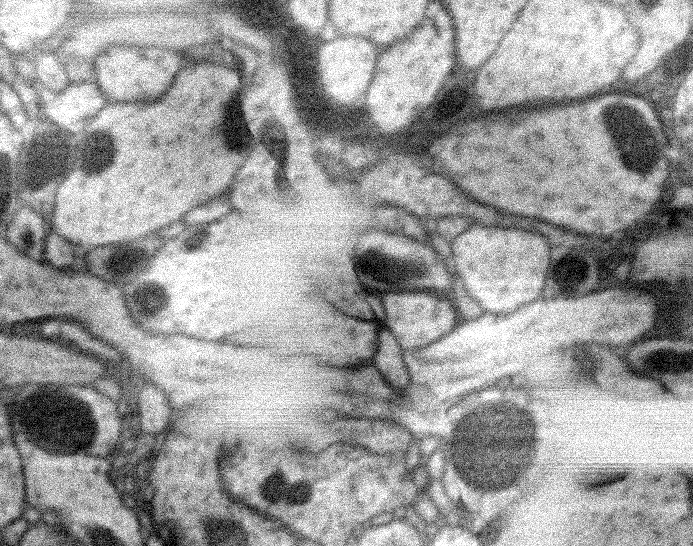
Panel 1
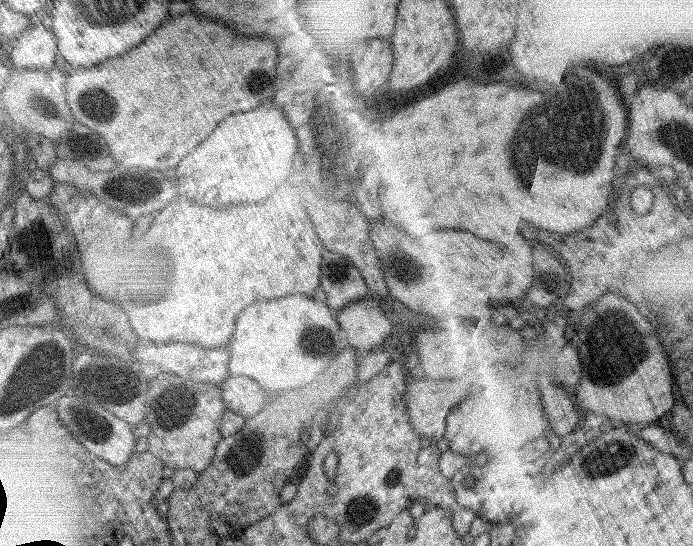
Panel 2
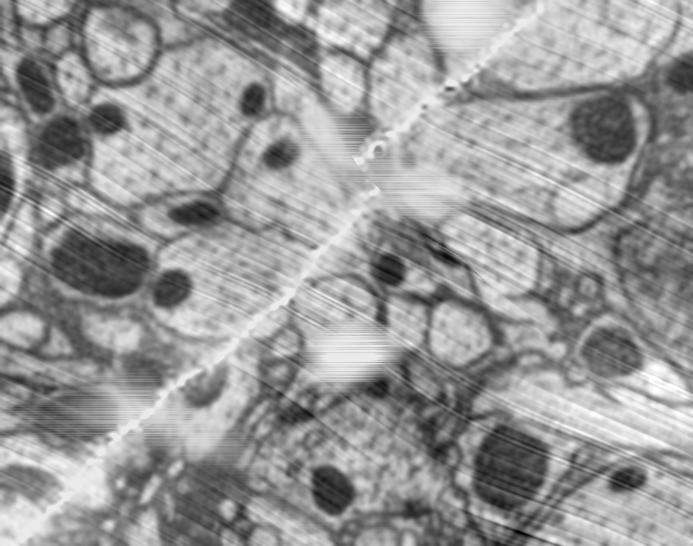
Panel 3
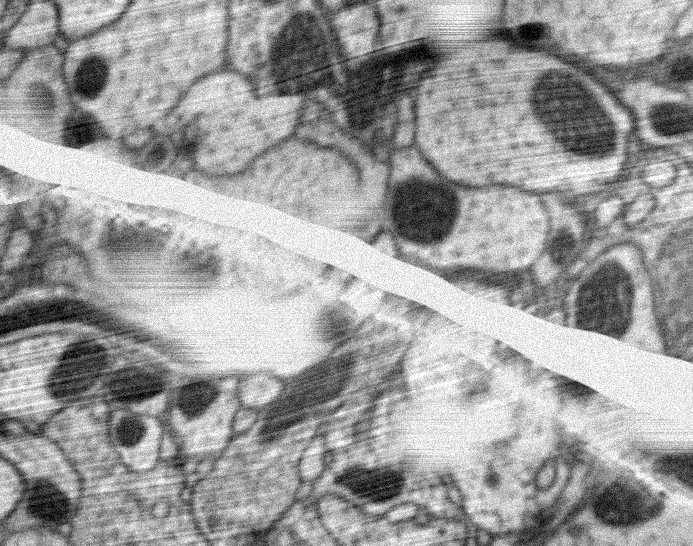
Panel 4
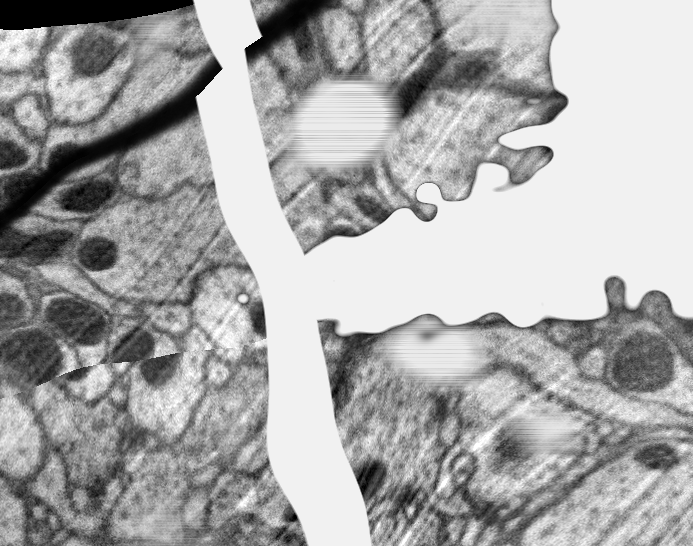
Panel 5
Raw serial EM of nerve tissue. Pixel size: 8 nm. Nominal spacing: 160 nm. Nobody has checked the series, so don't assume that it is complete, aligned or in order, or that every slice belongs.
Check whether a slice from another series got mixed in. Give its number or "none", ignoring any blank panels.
none

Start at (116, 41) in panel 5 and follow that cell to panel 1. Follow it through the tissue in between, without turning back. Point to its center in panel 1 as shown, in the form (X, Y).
(131, 73)

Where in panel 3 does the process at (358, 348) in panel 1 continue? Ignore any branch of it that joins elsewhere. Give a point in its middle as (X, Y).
(341, 314)

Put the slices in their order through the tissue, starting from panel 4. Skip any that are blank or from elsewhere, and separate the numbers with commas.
4, 2, 5, 3, 1

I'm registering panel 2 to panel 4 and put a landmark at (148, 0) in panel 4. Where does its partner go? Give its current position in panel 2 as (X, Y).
(173, 33)

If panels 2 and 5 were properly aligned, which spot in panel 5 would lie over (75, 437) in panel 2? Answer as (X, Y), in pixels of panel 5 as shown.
(31, 378)

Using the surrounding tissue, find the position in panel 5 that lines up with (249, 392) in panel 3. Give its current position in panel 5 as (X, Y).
(204, 393)

